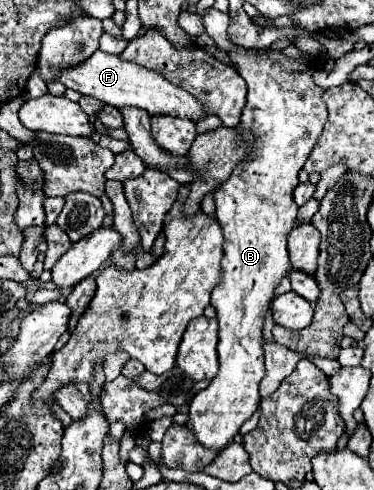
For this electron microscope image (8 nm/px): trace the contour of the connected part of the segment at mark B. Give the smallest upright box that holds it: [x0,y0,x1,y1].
[185,49,327,451]

